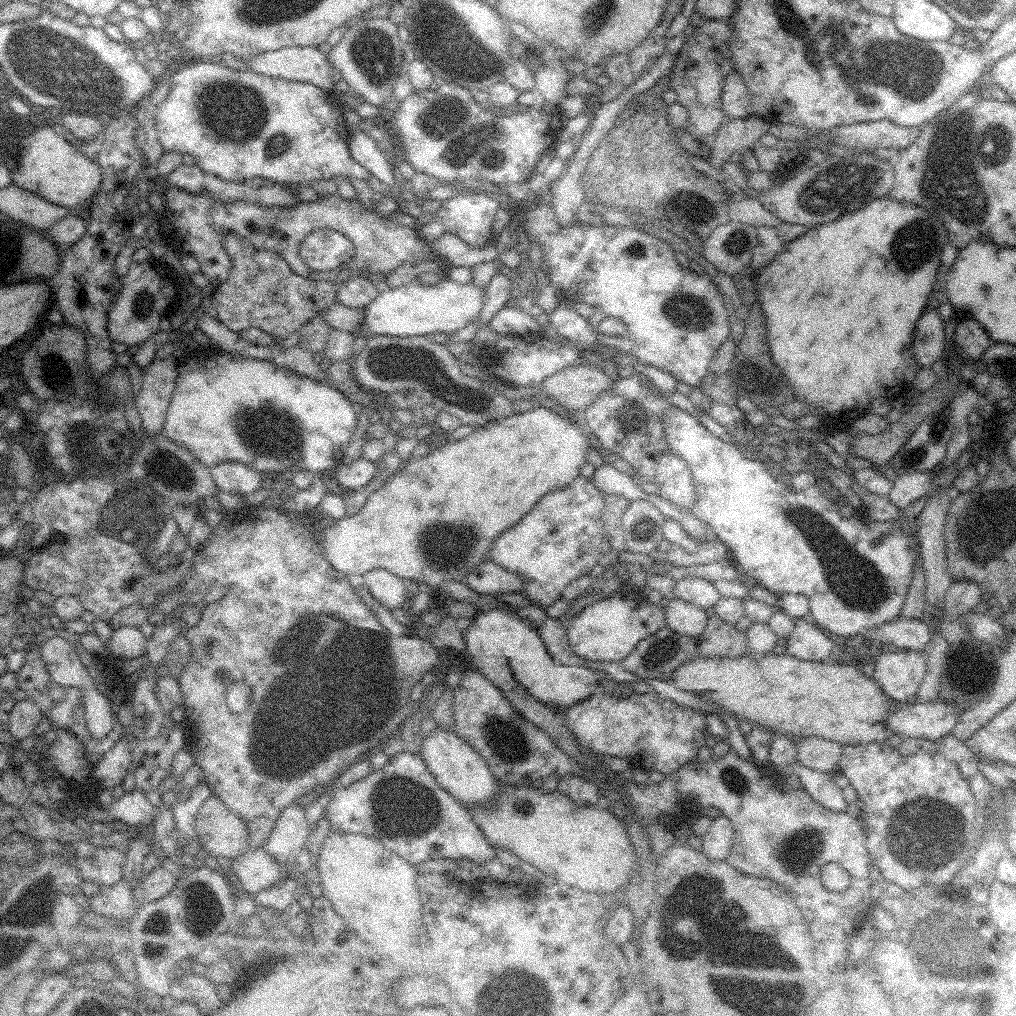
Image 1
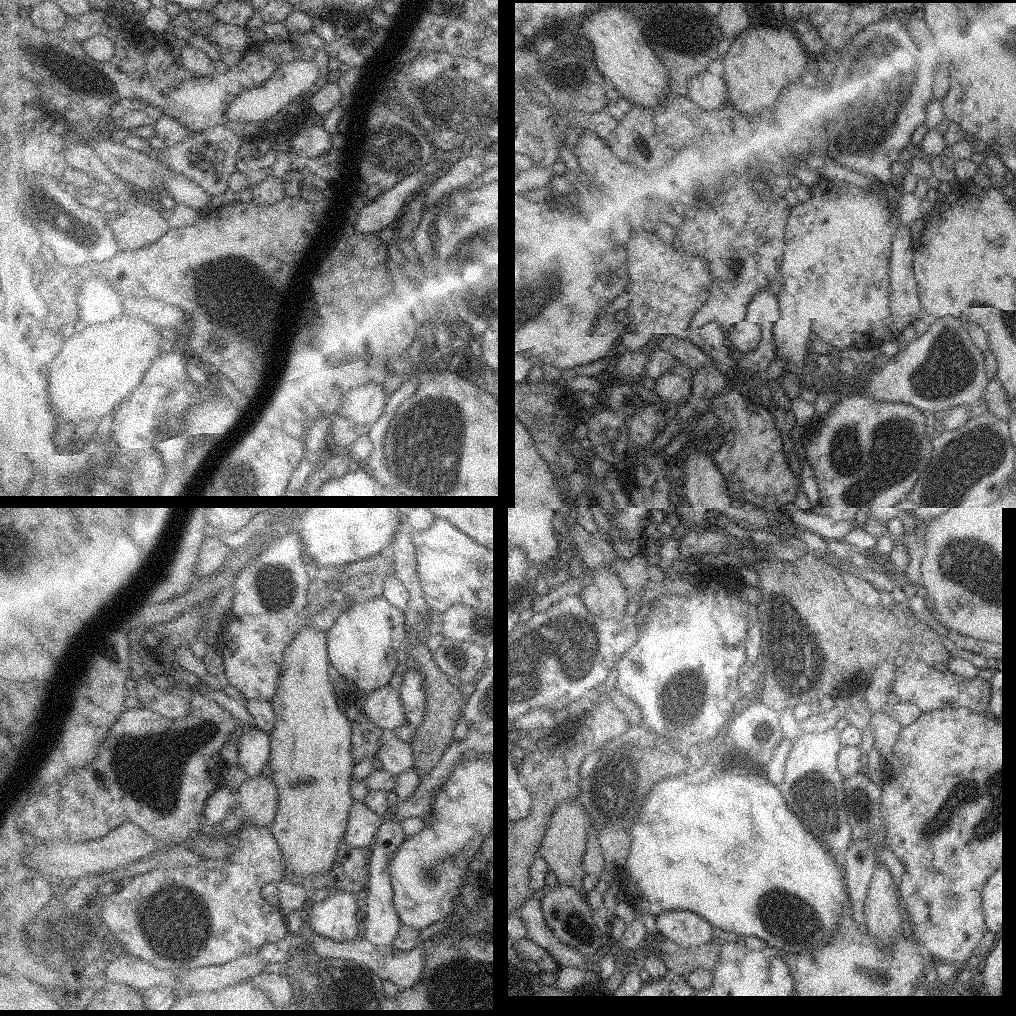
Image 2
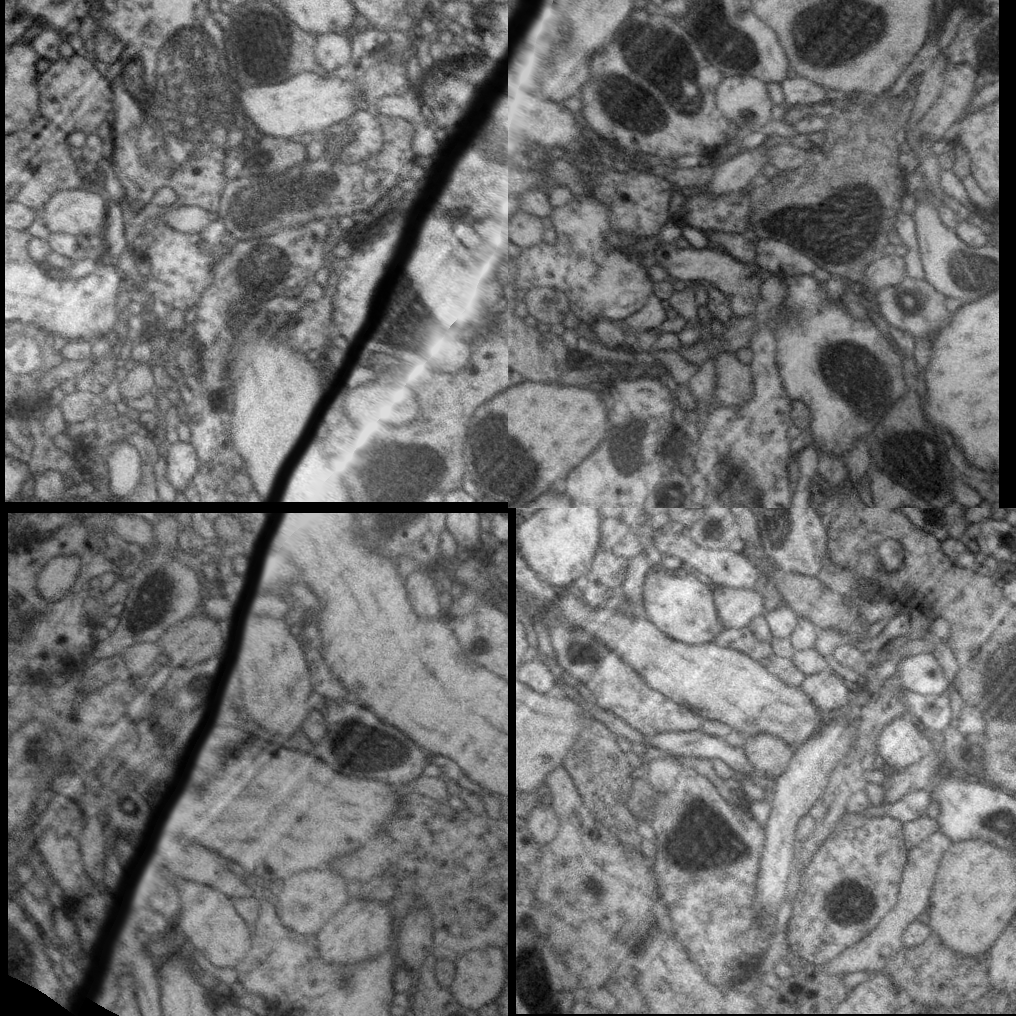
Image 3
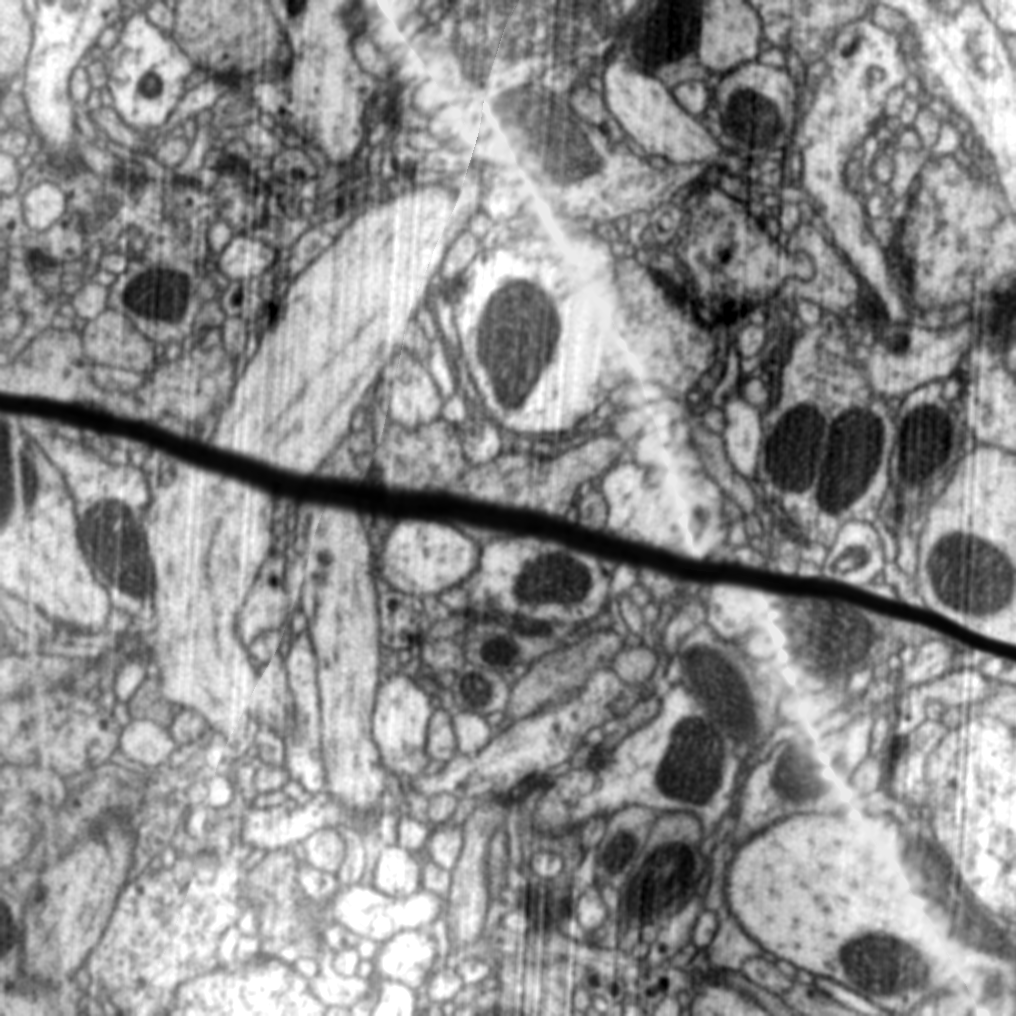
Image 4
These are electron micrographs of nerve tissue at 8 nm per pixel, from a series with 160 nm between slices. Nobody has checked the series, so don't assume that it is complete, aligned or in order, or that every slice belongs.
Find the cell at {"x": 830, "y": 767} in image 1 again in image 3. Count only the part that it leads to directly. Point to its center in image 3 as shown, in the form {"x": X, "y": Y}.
{"x": 769, "y": 754}

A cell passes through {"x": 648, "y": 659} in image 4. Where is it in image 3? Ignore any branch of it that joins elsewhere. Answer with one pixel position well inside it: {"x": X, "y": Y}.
{"x": 734, "y": 384}

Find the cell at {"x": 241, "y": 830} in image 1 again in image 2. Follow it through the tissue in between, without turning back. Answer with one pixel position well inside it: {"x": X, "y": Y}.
{"x": 140, "y": 225}

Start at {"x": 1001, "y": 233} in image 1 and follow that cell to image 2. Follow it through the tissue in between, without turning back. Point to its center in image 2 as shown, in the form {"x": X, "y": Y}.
{"x": 854, "y": 968}

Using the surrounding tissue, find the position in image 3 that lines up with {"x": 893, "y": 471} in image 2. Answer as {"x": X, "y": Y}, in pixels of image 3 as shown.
{"x": 684, "y": 76}

